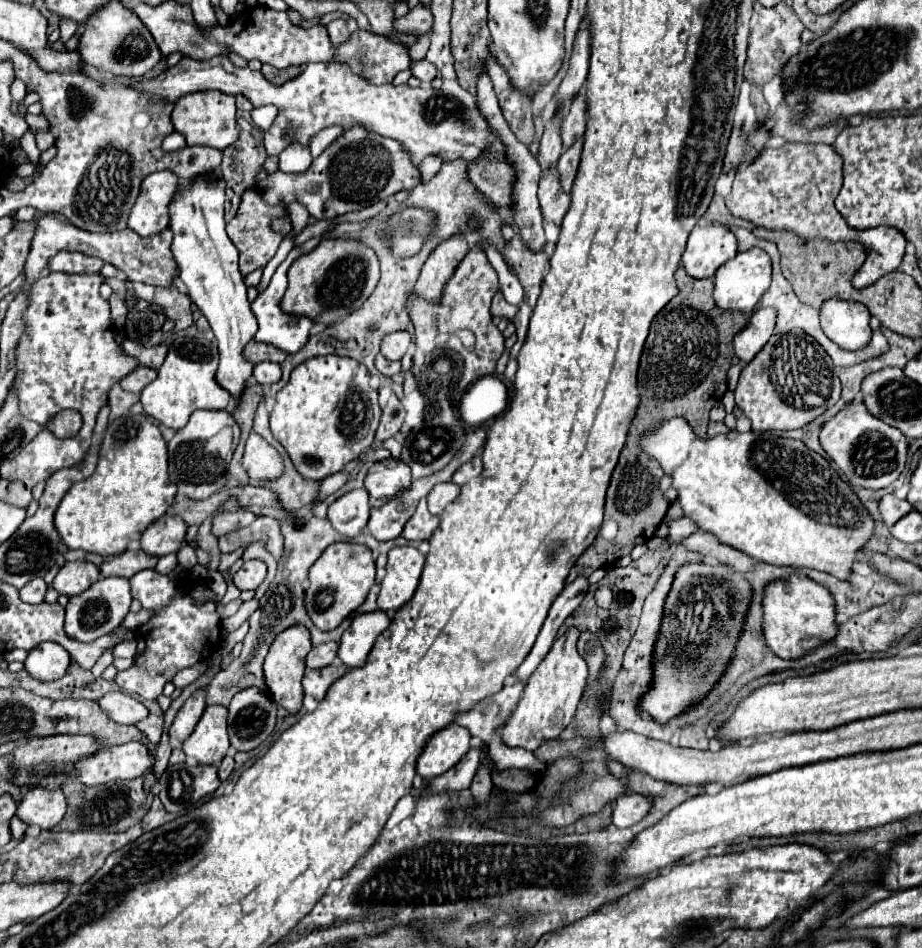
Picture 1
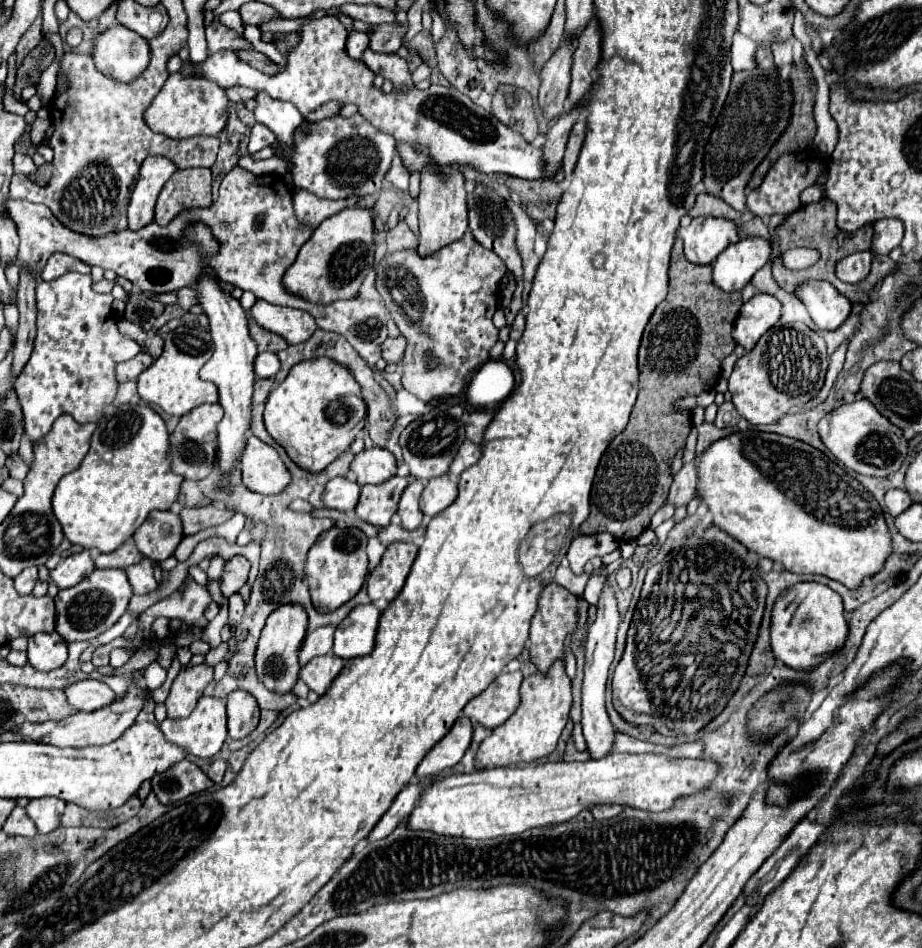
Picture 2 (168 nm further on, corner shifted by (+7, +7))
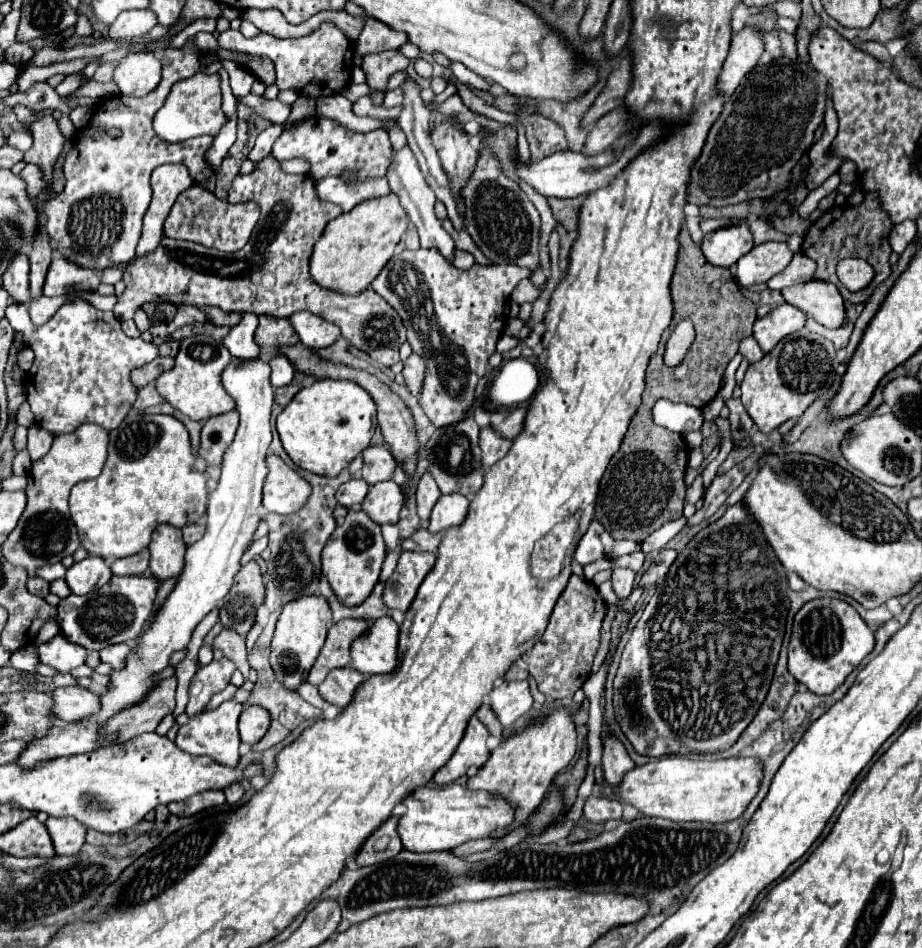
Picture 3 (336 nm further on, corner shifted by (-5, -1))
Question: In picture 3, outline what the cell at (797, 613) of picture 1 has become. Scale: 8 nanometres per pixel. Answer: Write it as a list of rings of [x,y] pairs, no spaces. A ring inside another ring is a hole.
[[[812,599],[794,617],[788,645],[788,671],[816,695],[832,693],[872,651],[874,633],[860,619],[856,609],[842,599]]]

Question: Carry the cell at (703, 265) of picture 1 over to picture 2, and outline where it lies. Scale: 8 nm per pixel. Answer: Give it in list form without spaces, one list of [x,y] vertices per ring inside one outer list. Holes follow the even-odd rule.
[[[694,217],[686,229],[680,229],[684,239],[684,255],[696,265],[710,265],[730,243],[740,239],[738,227],[722,217]]]

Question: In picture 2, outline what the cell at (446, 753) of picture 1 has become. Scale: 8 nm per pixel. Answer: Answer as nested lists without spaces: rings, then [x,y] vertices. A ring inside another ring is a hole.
[[[468,717],[456,719],[448,735],[422,759],[416,769],[418,777],[434,777],[460,763],[472,739],[472,721]]]

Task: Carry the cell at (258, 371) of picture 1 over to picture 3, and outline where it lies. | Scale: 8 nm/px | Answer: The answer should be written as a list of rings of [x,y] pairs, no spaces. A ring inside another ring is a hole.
[[[284,355],[272,357],[270,359],[270,367],[272,367],[270,383],[272,383],[274,389],[292,383],[292,379],[294,379],[294,367],[292,367],[292,363],[290,363],[288,357],[284,357]]]

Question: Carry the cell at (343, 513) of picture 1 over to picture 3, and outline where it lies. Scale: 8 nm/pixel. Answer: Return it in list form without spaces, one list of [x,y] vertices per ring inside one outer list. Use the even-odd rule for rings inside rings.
[[[350,479],[348,483],[340,485],[340,489],[336,491],[336,501],[338,505],[346,507],[346,509],[358,509],[362,505],[362,501],[366,499],[368,493],[368,483],[362,479]]]

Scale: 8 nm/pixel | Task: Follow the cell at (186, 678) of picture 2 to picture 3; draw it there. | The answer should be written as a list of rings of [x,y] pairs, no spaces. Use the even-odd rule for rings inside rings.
[[[226,657],[212,661],[210,665],[202,665],[190,683],[190,701],[186,705],[186,715],[194,717],[196,713],[202,713],[212,695],[222,691],[230,683],[234,669],[236,665]]]

